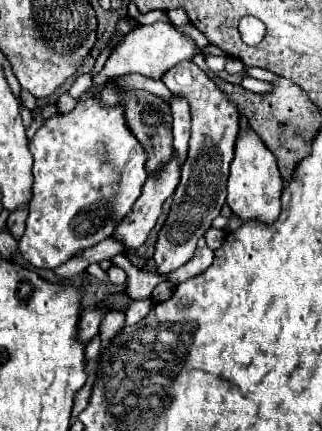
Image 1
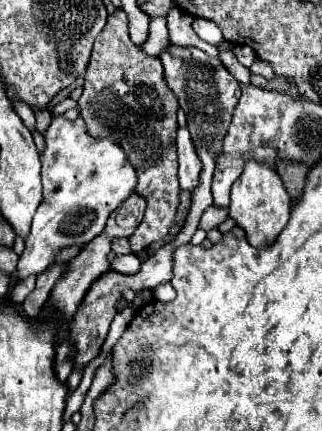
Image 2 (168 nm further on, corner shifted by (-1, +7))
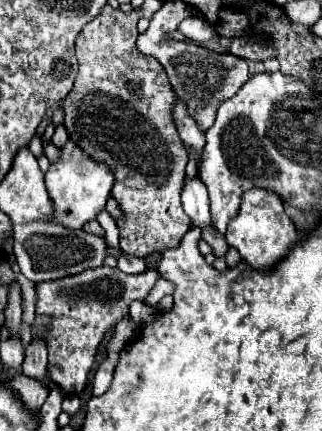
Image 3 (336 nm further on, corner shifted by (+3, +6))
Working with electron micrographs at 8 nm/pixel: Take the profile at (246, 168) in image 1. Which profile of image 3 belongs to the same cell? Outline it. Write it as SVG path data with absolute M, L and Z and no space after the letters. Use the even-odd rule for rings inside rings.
M254 188L242 196L240 212L228 224L226 240L228 240L228 246L240 252L242 260L248 266L252 266L258 272L264 272L274 268L278 262L282 262L282 258L286 258L294 242L298 242L298 232L292 220L288 218L288 214L284 212L282 202L276 194L270 194L268 190L262 190L262 188Z

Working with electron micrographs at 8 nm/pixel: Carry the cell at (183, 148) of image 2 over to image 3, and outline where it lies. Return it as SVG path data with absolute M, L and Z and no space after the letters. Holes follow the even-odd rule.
M196 176L192 180L186 180L182 188L182 206L184 206L184 212L192 218L194 226L214 228L212 218L210 218L208 190Z

